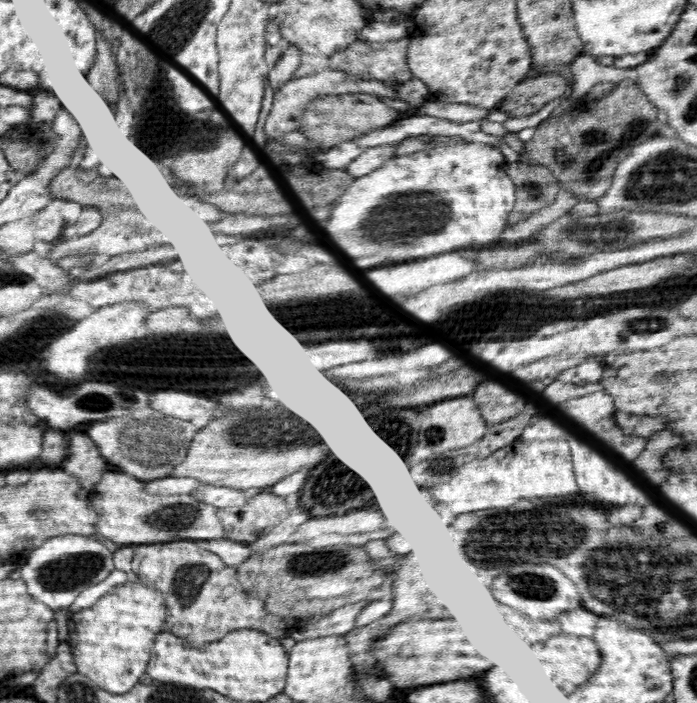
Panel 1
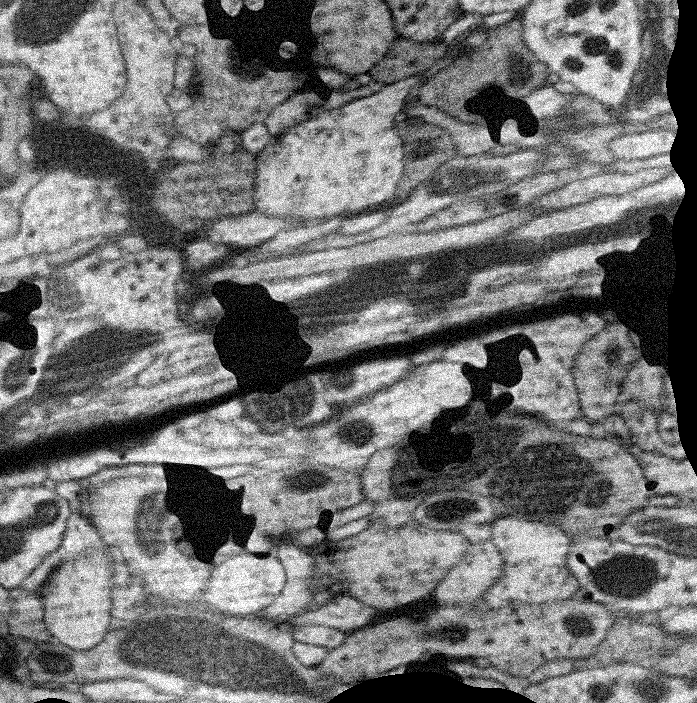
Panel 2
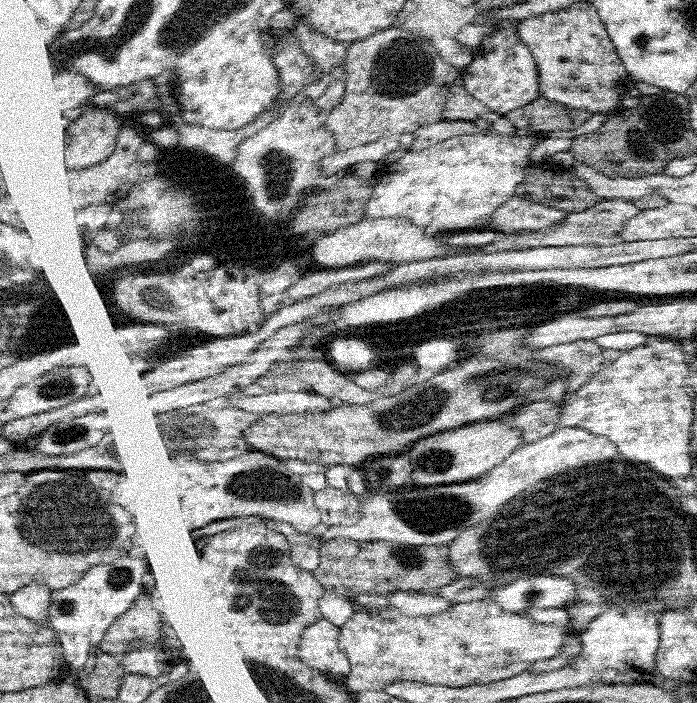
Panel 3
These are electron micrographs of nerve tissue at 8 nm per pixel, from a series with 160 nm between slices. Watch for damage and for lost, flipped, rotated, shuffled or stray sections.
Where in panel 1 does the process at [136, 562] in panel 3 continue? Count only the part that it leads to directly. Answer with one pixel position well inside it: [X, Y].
[61, 568]

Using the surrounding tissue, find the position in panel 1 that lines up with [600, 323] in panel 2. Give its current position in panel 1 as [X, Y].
[644, 439]

